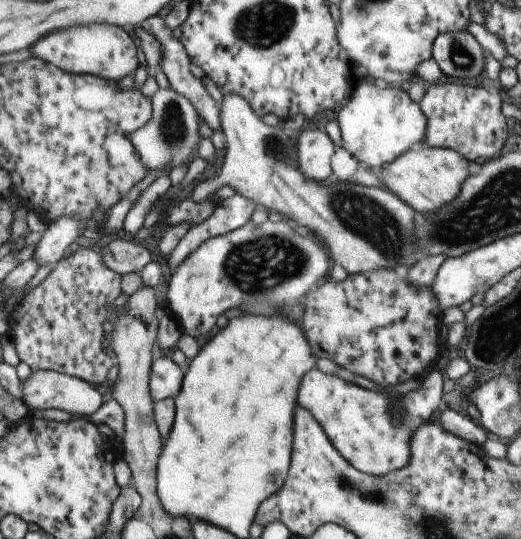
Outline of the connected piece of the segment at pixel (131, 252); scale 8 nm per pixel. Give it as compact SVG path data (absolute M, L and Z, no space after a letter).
M116 238L98 250L104 264L121 276L128 273L140 273L152 260L152 254L135 240L128 242L126 239Z

